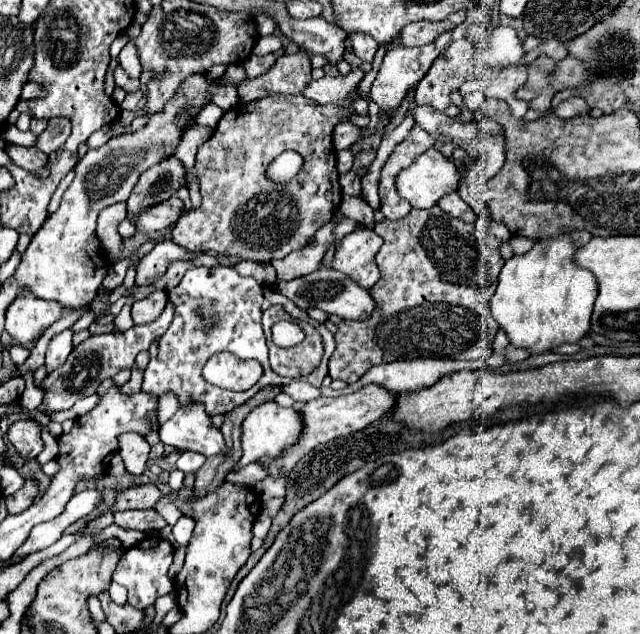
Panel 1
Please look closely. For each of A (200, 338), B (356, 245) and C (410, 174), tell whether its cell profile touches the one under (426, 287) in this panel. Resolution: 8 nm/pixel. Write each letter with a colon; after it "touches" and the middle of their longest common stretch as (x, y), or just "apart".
A: touches (331, 354)
B: touches (375, 257)
C: touches (425, 208)

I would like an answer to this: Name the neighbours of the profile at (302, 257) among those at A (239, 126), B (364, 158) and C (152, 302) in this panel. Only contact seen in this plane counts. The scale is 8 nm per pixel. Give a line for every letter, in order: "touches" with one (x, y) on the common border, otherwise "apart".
A: touches (289, 253)
B: apart
C: apart

